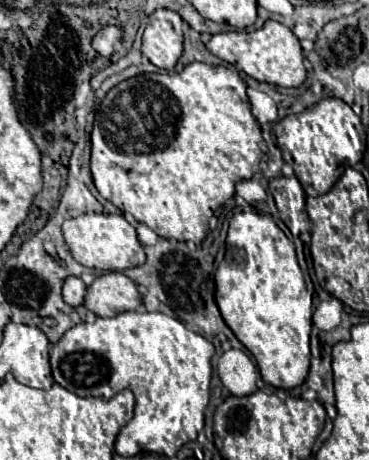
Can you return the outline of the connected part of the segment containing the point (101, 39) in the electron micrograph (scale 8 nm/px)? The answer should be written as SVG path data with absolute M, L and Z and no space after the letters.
M103 27L95 37L93 37L93 47L97 49L97 53L101 53L103 57L109 57L113 53L113 45L121 41L121 29L119 27Z

